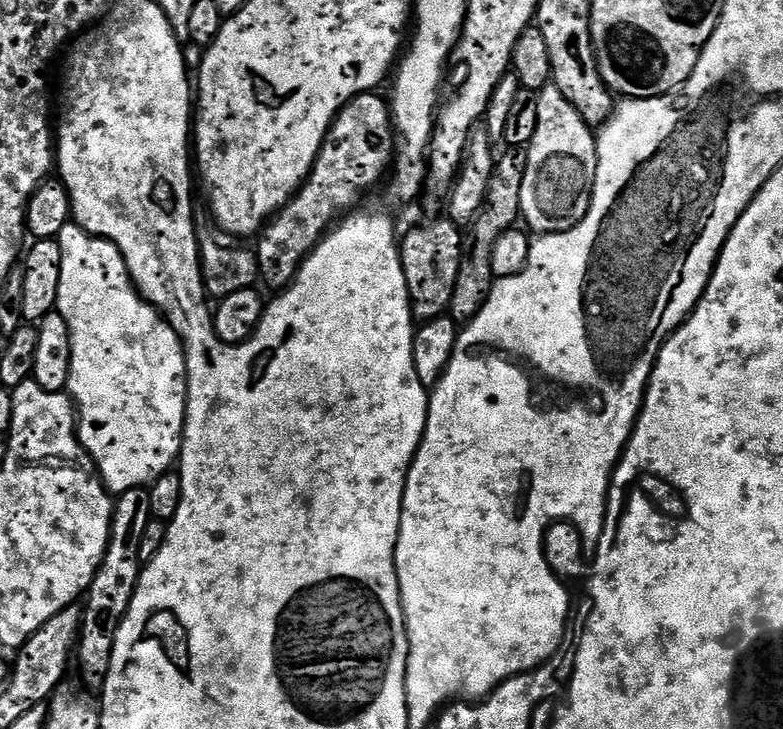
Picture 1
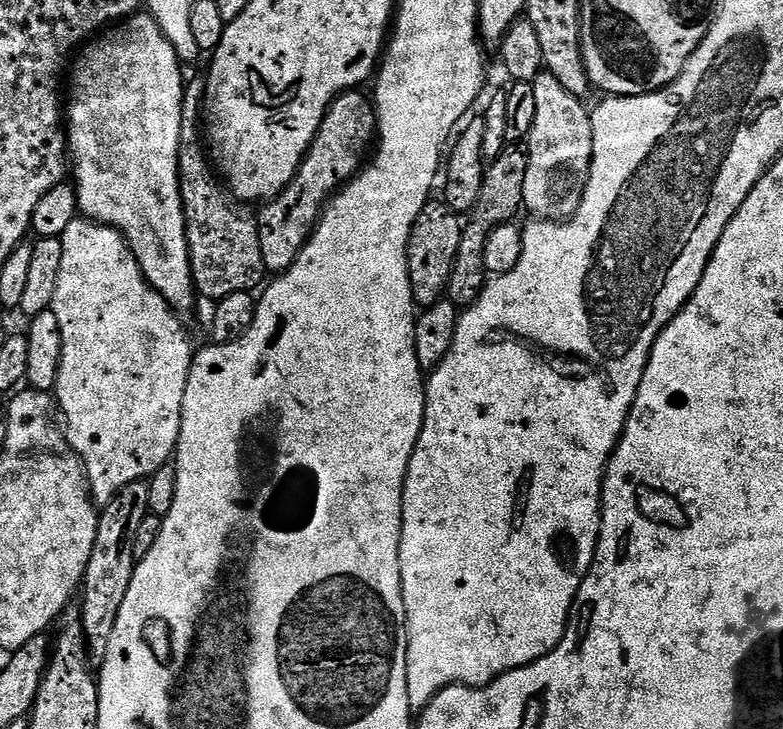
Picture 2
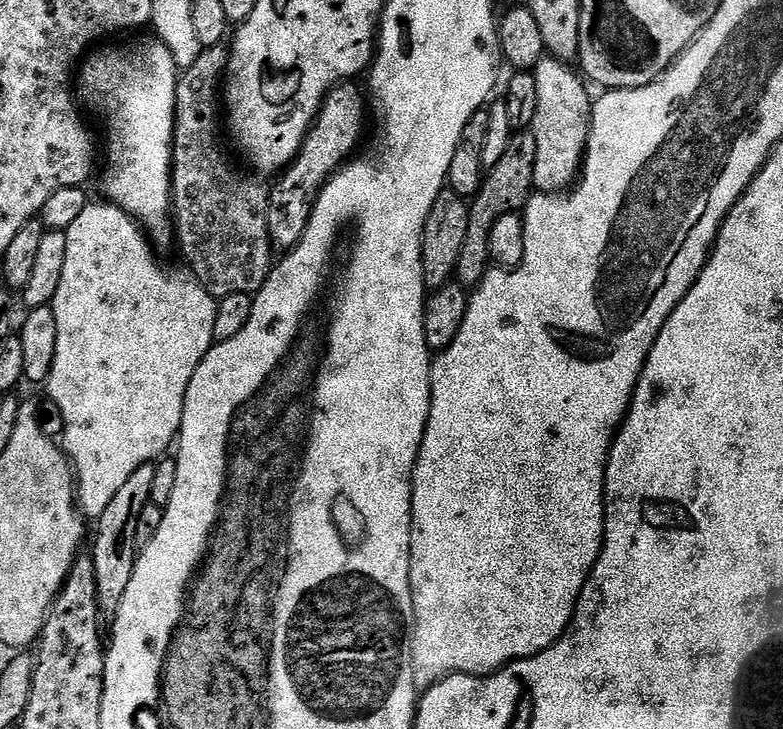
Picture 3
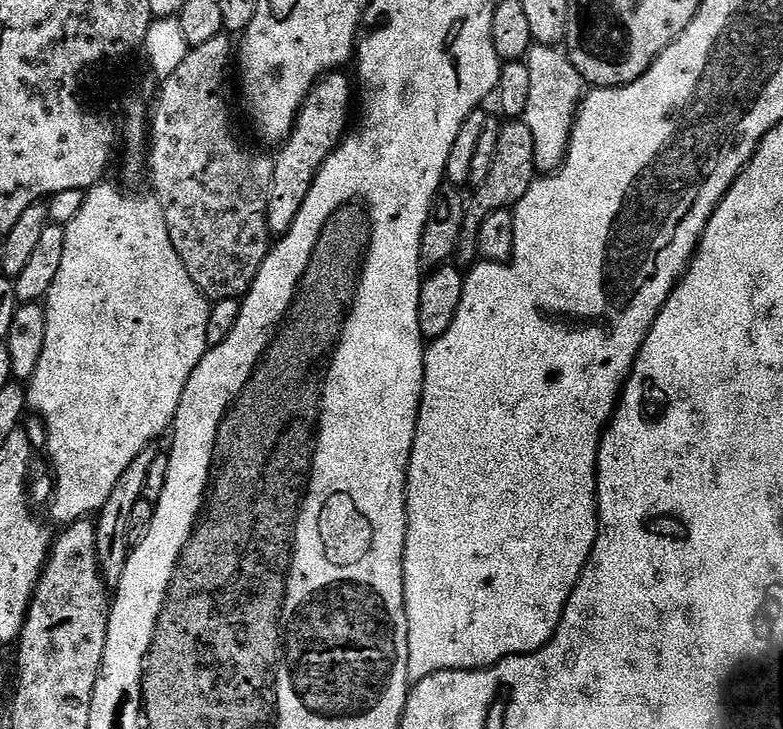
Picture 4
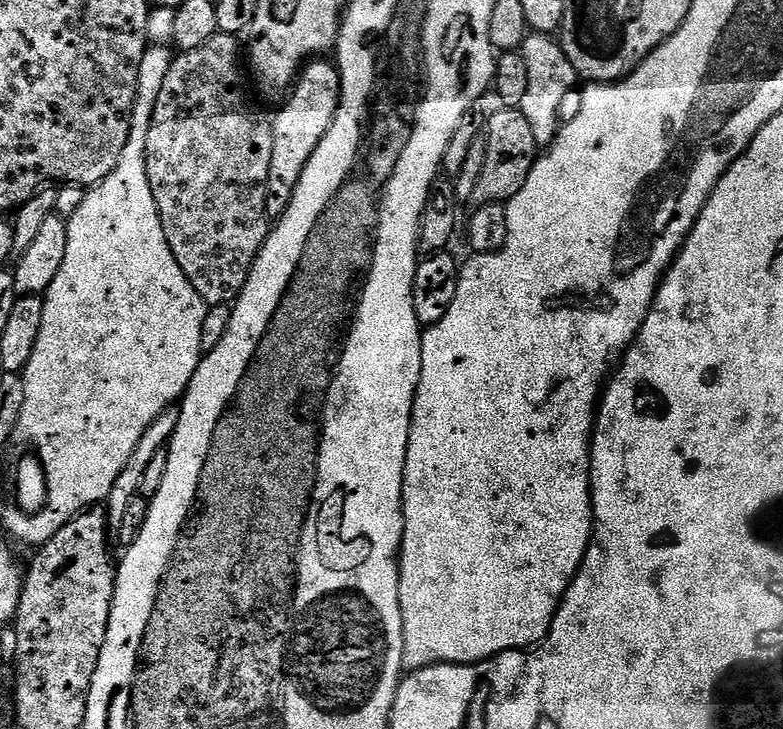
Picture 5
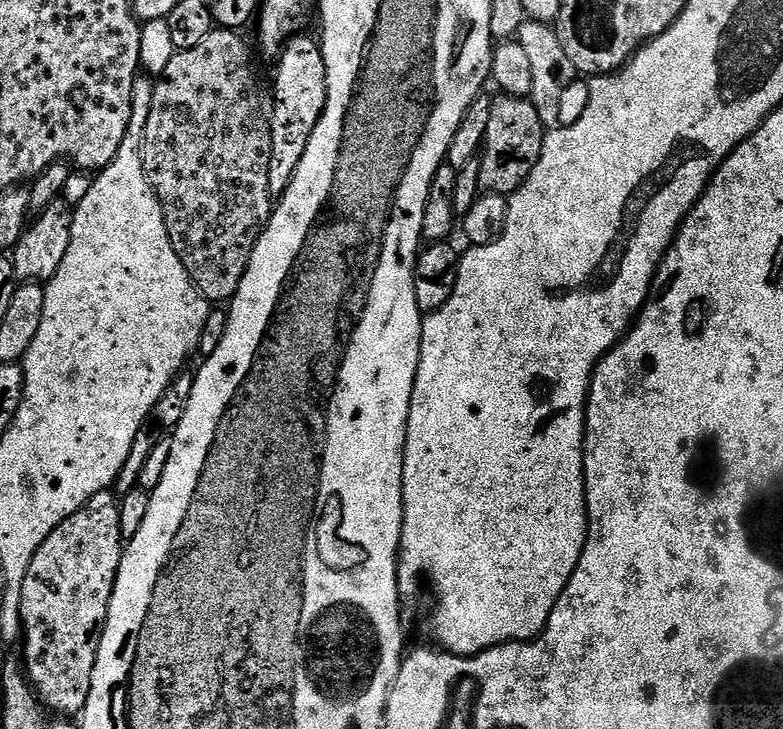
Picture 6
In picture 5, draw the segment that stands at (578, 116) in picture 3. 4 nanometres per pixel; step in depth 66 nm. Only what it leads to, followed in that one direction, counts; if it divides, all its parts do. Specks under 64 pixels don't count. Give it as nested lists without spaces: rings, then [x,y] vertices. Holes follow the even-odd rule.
[[[529,34],[524,39],[522,55],[530,83],[526,89],[526,98],[522,98],[519,109],[524,113],[526,122],[530,122],[533,127],[537,145],[548,146],[556,139],[556,133],[562,127],[560,107],[571,94],[572,87],[578,84],[578,77],[574,66],[566,58],[563,47],[551,35]]]

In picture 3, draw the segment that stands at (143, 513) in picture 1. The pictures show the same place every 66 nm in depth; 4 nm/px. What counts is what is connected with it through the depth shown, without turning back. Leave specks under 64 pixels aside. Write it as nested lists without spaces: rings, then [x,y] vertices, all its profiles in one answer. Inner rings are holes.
[[[155,463],[138,466],[138,470],[134,470],[134,474],[130,474],[126,486],[122,486],[122,490],[118,490],[118,494],[114,494],[114,498],[110,498],[110,506],[106,506],[106,510],[102,510],[102,514],[95,521],[96,541],[92,544],[90,555],[94,566],[96,598],[101,617],[115,617],[118,606],[122,602],[122,594],[126,594],[126,586],[130,584],[130,574],[134,574],[138,555],[136,543],[138,514],[142,514],[142,510],[150,502],[155,473]]]

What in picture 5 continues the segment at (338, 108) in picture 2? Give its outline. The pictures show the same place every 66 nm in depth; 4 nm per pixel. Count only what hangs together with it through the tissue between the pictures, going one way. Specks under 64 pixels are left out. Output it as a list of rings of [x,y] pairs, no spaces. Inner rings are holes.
[[[316,58],[305,63],[287,96],[288,101],[277,110],[276,116],[274,115],[272,120],[274,158],[270,162],[270,178],[268,179],[268,215],[272,218],[283,216],[285,210],[288,209],[288,203],[292,201],[292,195],[302,178],[302,172],[306,170],[306,162],[310,162],[310,158],[318,150],[318,144],[326,138],[326,132],[330,130],[334,118],[338,114],[338,106],[340,105],[339,68],[328,58]]]

